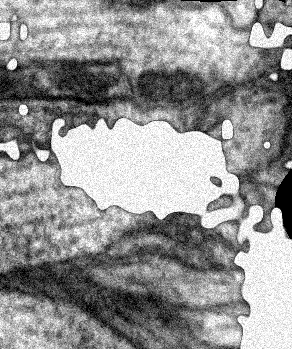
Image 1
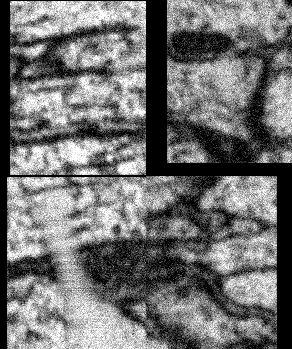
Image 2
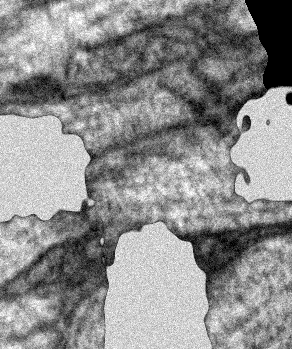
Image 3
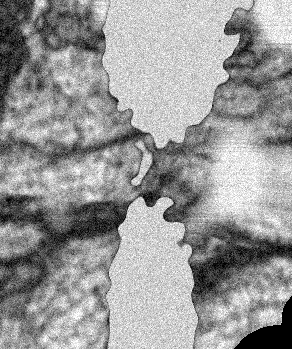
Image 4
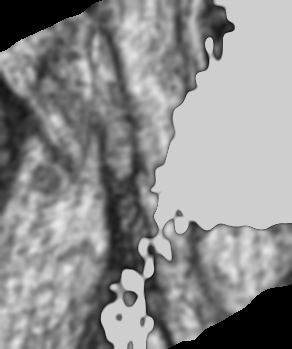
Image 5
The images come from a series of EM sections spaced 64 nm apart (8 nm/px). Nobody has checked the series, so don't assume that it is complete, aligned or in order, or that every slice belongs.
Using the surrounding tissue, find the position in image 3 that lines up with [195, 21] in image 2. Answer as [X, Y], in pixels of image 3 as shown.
[27, 65]

